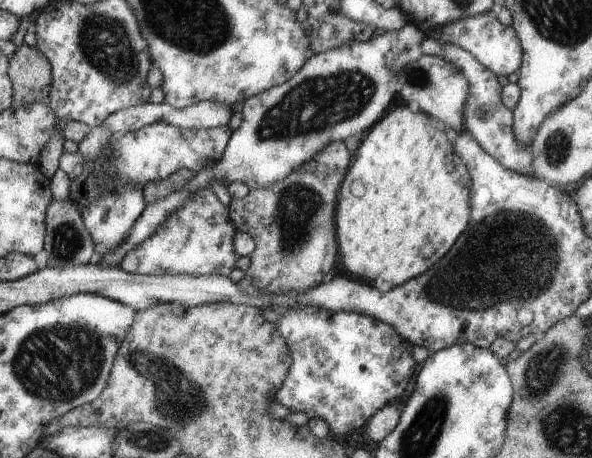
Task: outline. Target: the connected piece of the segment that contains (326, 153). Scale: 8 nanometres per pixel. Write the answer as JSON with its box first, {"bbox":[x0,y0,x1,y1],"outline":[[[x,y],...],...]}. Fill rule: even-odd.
{"bbox":[229,141,353,294],"outline":[[[335,141],[322,148],[318,155],[301,168],[294,170],[284,180],[264,188],[252,188],[248,196],[233,198],[229,205],[229,217],[237,231],[250,234],[256,249],[250,257],[250,266],[245,276],[252,278],[252,287],[276,294],[308,292],[318,286],[328,270],[332,270],[338,256],[336,213],[342,180],[353,163],[353,155],[344,141]]]}

